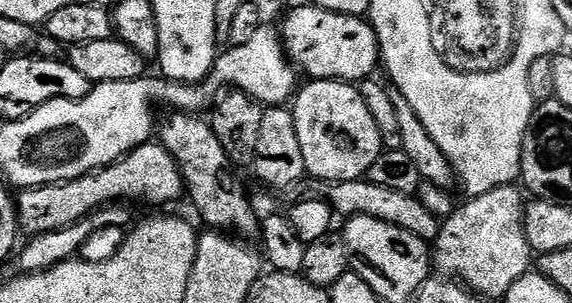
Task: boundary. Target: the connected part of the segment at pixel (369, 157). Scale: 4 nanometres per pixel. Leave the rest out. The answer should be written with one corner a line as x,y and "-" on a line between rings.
332,78
310,80
307,83
307,86
305,83
297,91
292,102
294,123
302,141
307,171
311,175
314,173
318,178
327,178
327,183
330,184
359,181
363,176
369,175
372,164
376,164
378,157
384,153
382,130
378,127
378,122
374,119
365,96
356,92
357,89
351,83
339,82

